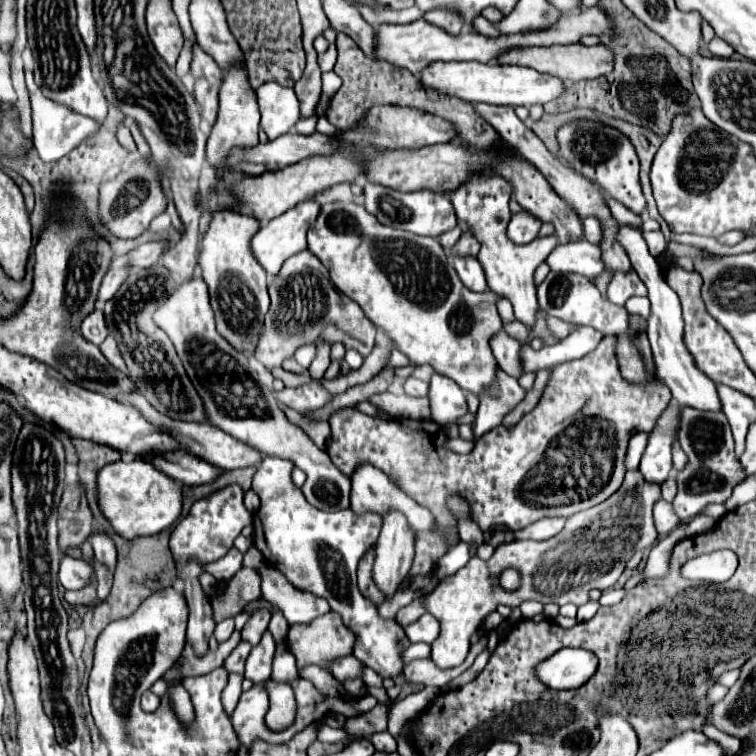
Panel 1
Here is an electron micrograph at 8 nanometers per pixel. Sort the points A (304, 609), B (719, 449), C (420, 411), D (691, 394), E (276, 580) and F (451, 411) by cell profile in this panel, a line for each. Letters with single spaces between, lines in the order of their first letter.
A E
B
C
D
F

